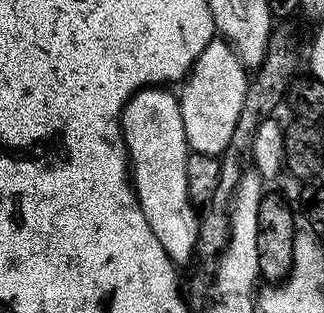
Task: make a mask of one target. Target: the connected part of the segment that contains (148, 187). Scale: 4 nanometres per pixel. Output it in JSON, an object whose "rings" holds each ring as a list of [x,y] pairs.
{"rings":[[[160,85],[142,87],[139,91],[135,91],[124,103],[120,114],[120,129],[124,132],[124,146],[128,148],[132,190],[135,191],[136,199],[140,202],[142,213],[146,213],[146,221],[150,229],[154,229],[154,237],[162,241],[162,249],[166,249],[172,262],[183,265],[197,258],[196,246],[200,236],[200,215],[197,204],[193,203],[186,189],[186,161],[190,148],[182,125],[180,100],[175,94],[171,95],[168,91],[171,90]]]}

